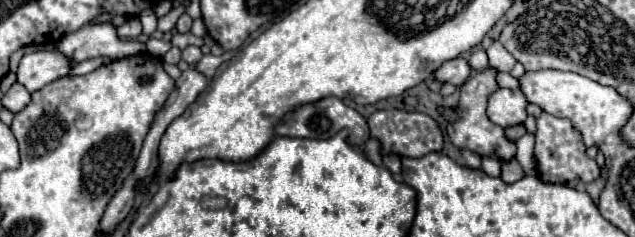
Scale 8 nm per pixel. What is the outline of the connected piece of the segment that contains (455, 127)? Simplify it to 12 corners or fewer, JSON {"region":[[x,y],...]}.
{"region":[[486,67],[460,87],[460,117],[448,125],[458,149],[512,159],[514,143],[486,115],[498,89]]}

